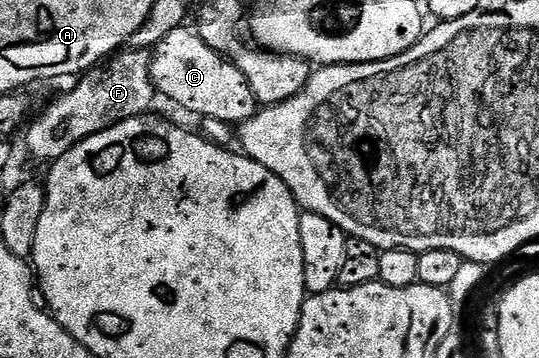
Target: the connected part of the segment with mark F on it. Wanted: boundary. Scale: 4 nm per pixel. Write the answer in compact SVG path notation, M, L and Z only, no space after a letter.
M147 49L121 51L102 67L91 68L76 83L72 90L67 89L51 101L41 118L35 117L27 127L29 130L24 139L35 161L59 160L84 138L103 132L122 120L149 113L153 109L154 98L158 96L151 78L151 53Z

